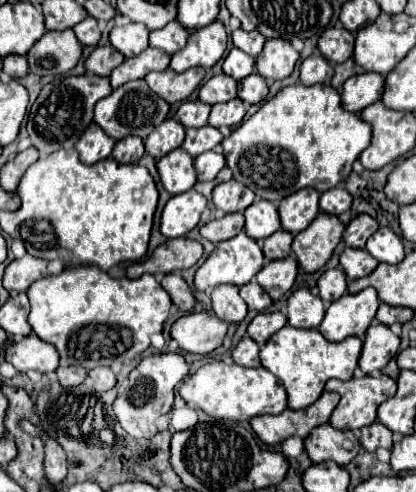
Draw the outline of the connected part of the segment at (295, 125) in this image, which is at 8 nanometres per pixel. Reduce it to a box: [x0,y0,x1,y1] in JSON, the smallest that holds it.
[222,83,370,203]

